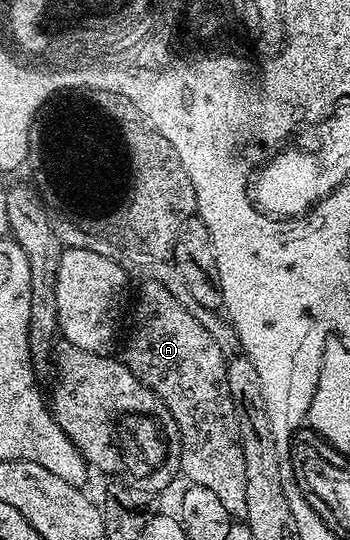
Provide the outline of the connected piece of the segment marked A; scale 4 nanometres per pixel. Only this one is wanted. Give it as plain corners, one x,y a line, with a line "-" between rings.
163,280
145,281
140,285
122,360
143,385
164,400
170,415
174,415
180,432
180,473
188,476
191,484
214,491
233,519
243,519
246,515
246,459
242,459
234,399
230,399
230,387
226,383
228,361
211,331
165,285

